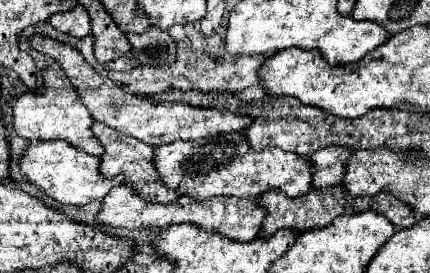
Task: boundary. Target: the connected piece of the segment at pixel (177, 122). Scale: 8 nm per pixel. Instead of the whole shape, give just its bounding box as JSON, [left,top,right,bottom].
[31,35,251,145]

